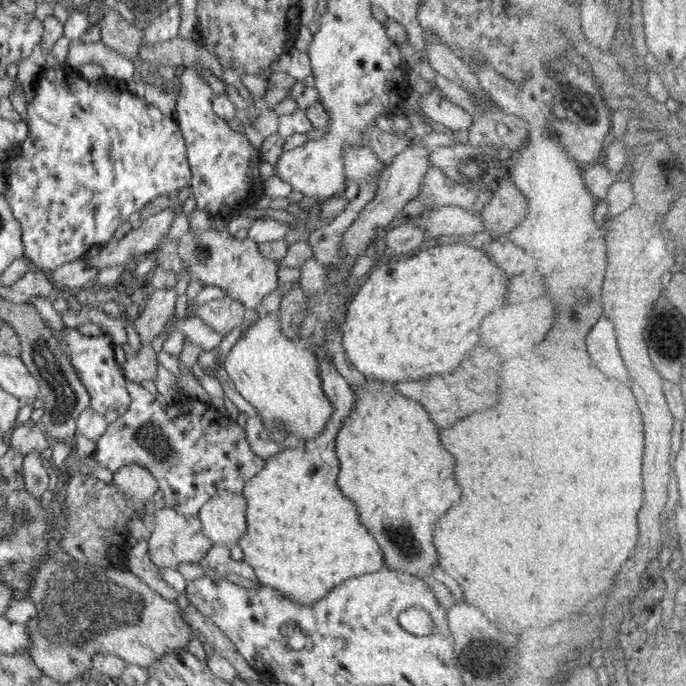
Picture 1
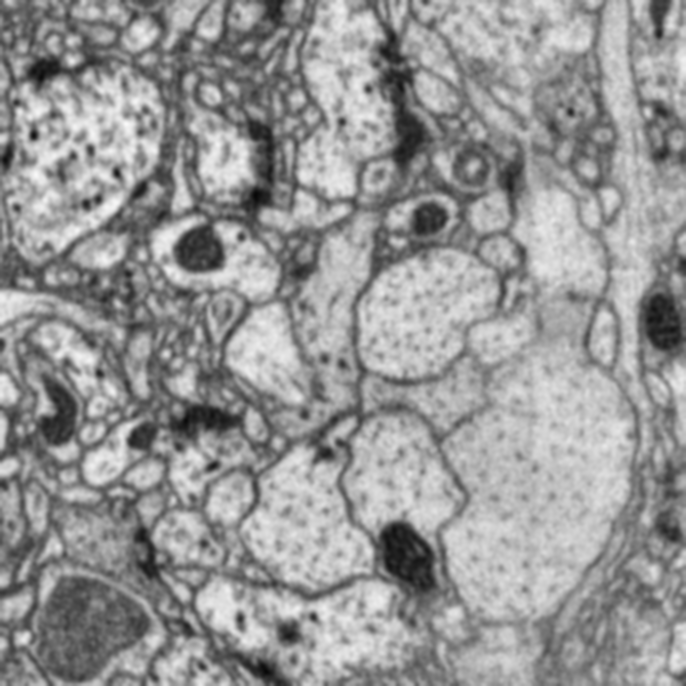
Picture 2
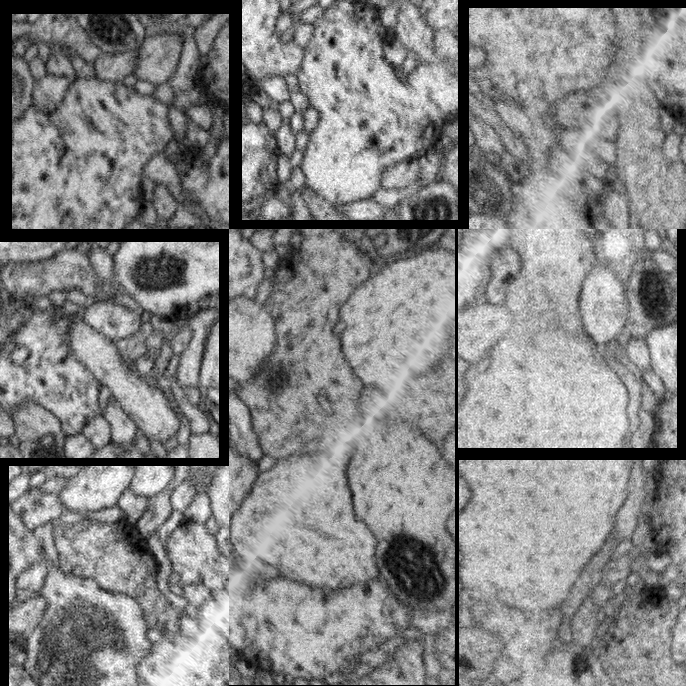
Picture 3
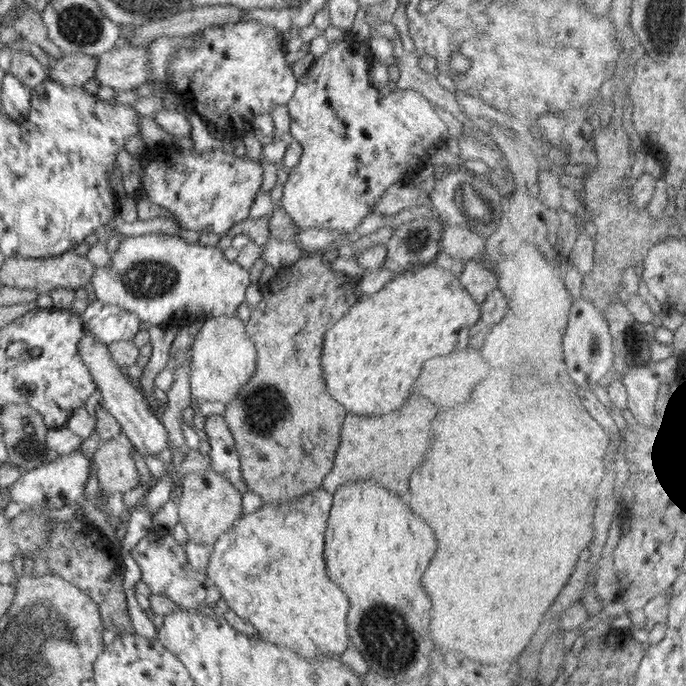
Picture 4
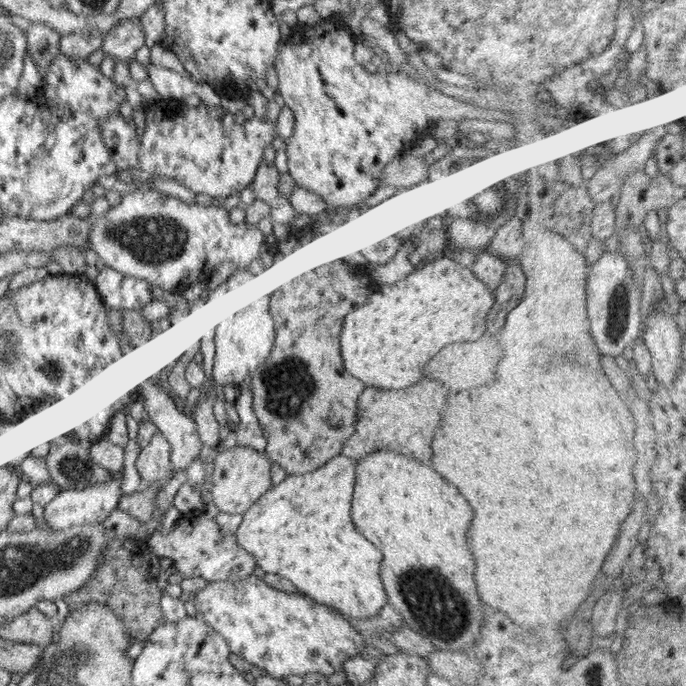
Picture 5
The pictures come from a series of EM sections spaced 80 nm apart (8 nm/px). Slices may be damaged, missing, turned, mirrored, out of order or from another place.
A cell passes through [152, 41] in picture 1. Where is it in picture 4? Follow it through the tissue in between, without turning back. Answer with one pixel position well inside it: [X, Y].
[71, 71]

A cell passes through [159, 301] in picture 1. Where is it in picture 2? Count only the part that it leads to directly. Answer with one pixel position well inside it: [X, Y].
[136, 361]

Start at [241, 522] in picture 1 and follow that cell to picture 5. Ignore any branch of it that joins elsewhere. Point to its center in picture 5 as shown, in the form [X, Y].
[243, 477]

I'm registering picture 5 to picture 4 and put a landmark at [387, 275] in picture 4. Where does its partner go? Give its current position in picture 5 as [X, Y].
[404, 270]

